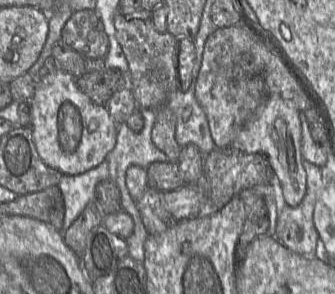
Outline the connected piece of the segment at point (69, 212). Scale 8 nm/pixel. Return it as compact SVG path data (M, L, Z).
M106 159L97 167L79 175L63 175L57 184L60 188L65 205L63 234L84 208L95 200L96 185L109 178L109 168Z

